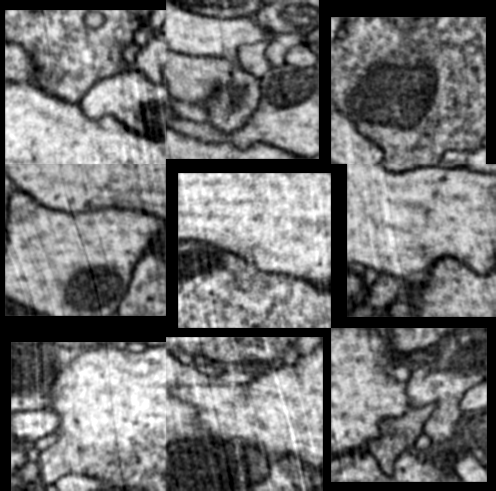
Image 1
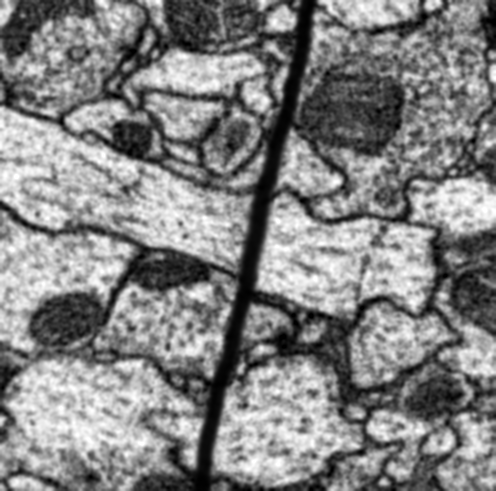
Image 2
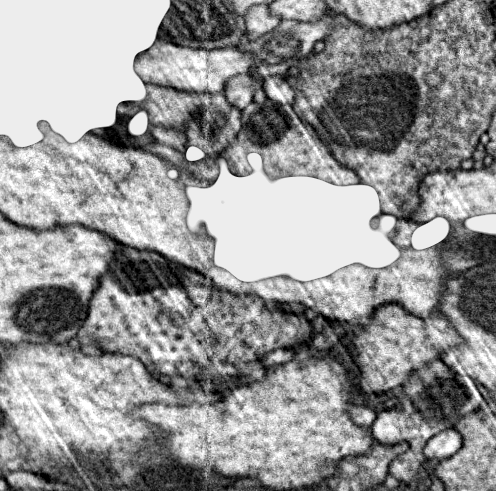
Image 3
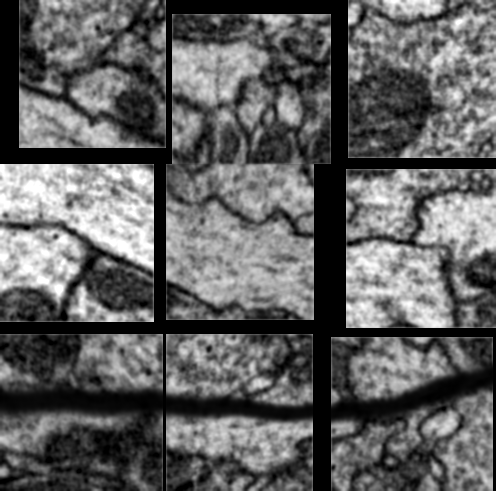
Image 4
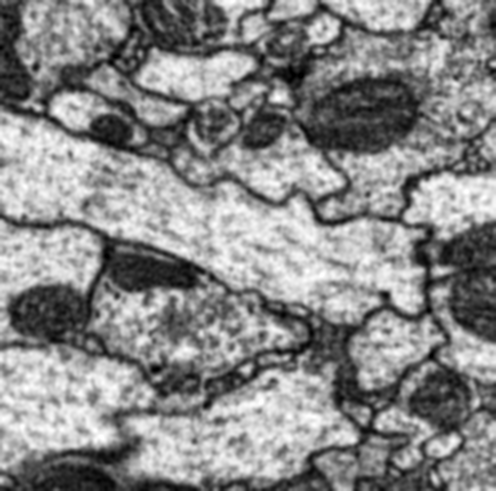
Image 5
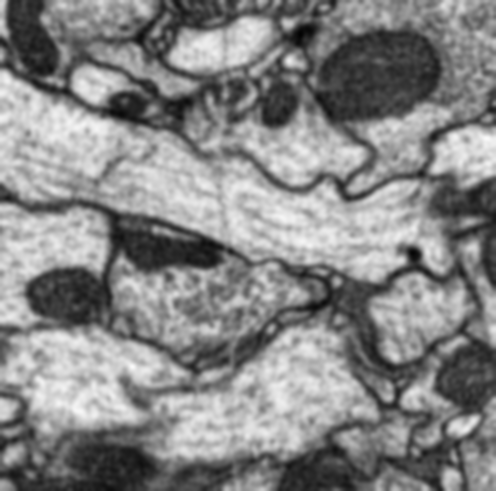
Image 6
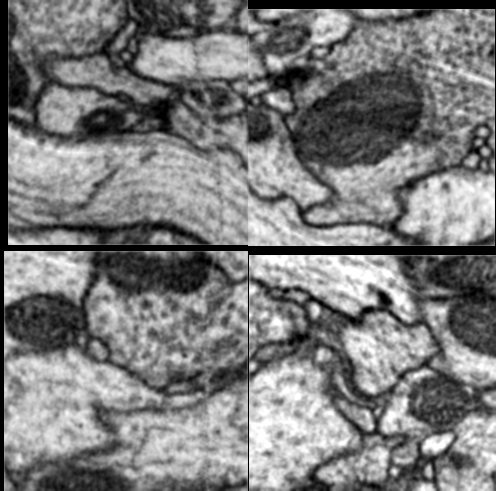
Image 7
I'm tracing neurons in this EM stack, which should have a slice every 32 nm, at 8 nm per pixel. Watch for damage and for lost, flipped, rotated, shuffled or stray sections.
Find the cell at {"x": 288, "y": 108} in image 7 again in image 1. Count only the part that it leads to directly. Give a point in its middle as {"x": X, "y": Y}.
{"x": 300, "y": 56}

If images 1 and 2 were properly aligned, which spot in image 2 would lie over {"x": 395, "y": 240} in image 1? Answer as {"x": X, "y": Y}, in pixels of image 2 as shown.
{"x": 328, "y": 284}

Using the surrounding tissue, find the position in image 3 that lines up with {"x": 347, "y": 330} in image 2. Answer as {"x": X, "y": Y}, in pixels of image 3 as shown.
{"x": 362, "y": 334}

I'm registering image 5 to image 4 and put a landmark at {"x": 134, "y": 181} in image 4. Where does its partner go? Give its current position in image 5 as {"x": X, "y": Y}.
{"x": 143, "y": 173}

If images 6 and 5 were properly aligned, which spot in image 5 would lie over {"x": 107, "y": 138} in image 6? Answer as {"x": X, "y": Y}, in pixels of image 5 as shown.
{"x": 92, "y": 162}

